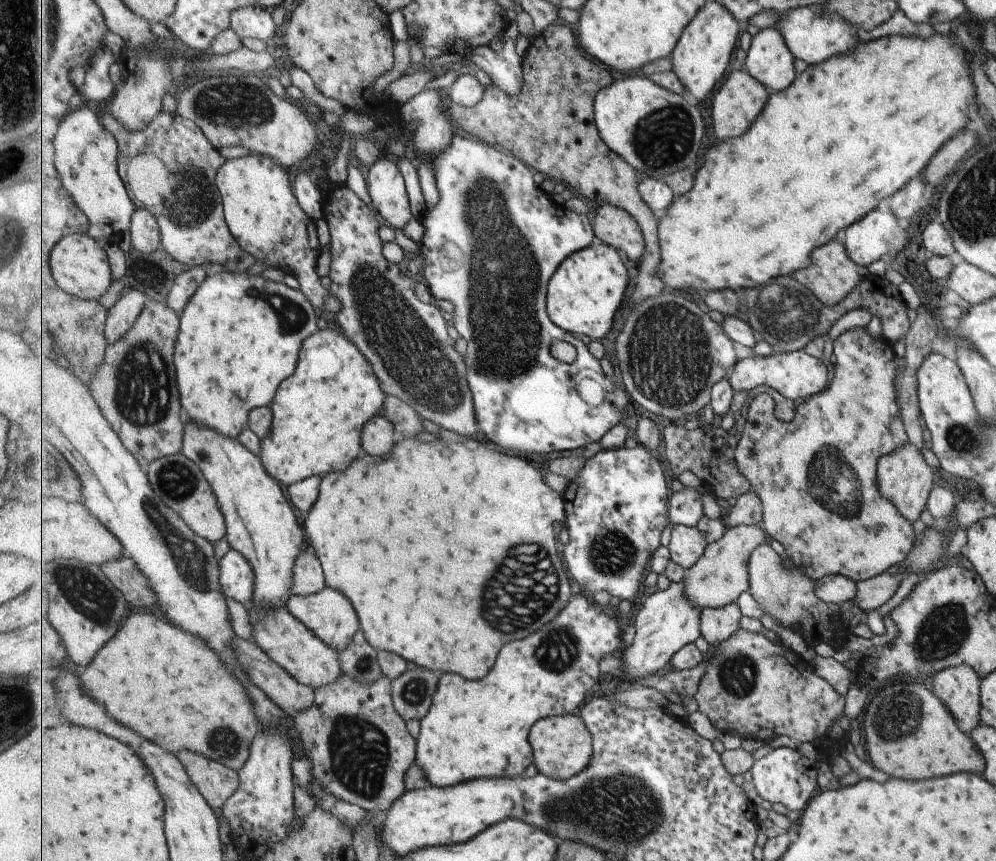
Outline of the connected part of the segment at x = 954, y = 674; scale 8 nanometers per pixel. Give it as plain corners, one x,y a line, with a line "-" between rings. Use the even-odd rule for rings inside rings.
966,664
950,666
930,676
931,692
951,714
956,727
969,736
979,718
980,676

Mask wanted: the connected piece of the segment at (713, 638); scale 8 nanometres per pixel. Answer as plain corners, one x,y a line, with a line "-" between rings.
733,602
721,608
702,609
702,636
710,648
732,638
740,630
742,610
738,602

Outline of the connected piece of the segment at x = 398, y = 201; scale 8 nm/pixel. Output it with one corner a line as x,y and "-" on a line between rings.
386,158
368,168
366,186
372,206
390,226
403,229
413,218
406,179
399,164

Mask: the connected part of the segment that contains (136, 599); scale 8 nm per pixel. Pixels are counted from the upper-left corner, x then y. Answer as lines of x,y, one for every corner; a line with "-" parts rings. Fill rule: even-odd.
127,555
103,564
101,570
121,591
132,611
151,608
153,604
157,604
157,594
151,588
149,578
139,570
137,562

